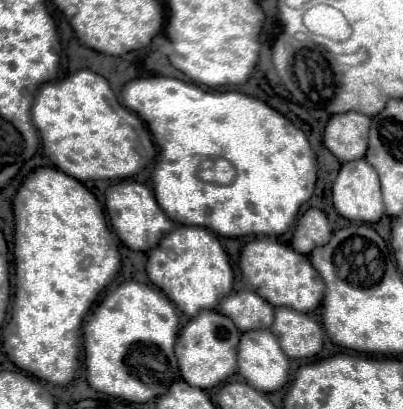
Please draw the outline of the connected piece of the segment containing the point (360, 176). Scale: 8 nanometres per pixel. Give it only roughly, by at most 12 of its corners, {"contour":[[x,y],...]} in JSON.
{"contour":[[366,159],[342,165],[332,203],[350,221],[384,215],[378,173]]}

